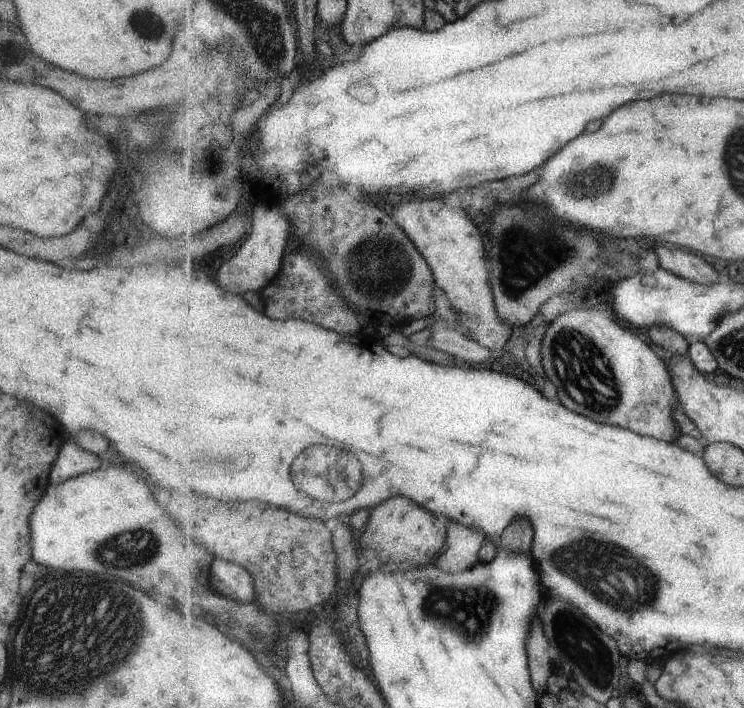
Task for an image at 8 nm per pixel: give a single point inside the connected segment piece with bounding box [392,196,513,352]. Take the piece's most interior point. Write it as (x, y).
(447, 236)

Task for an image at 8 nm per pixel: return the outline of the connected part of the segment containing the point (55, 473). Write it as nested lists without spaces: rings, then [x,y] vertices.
[[[63,442],[49,470],[48,484],[59,484],[71,476],[79,476],[99,468],[100,459],[71,442]]]

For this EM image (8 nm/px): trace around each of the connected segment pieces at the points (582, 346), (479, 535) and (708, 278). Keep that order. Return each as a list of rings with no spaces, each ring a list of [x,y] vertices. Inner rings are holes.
[[[573,309],[555,318],[553,324],[549,324],[547,332],[545,332],[545,338],[543,339],[541,345],[541,354],[543,354],[543,365],[545,370],[547,370],[547,376],[551,378],[551,382],[557,386],[559,390],[559,396],[563,400],[563,404],[567,404],[567,408],[579,412],[579,414],[585,414],[589,418],[593,418],[595,422],[601,422],[603,424],[617,424],[617,426],[623,426],[623,428],[629,428],[633,432],[639,432],[639,434],[645,434],[645,436],[655,437],[659,440],[664,440],[667,442],[677,443],[681,435],[683,434],[678,421],[674,418],[675,408],[680,407],[678,390],[675,388],[675,384],[672,378],[670,370],[667,369],[665,362],[657,356],[657,352],[651,348],[651,344],[647,344],[647,340],[643,340],[639,334],[635,334],[633,330],[629,330],[628,327],[625,328],[619,320],[611,316],[611,311],[595,311],[592,309],[579,310]]]
[[[447,519],[447,528],[445,550],[433,564],[451,574],[465,572],[477,565],[487,534],[449,519]]]
[[[651,242],[645,244],[651,248],[659,258],[659,265],[669,272],[674,272],[677,276],[682,276],[697,282],[697,284],[717,284],[721,283],[717,270],[707,264],[707,260],[695,252],[689,252],[687,248],[667,248],[659,244],[657,248],[651,246]]]

